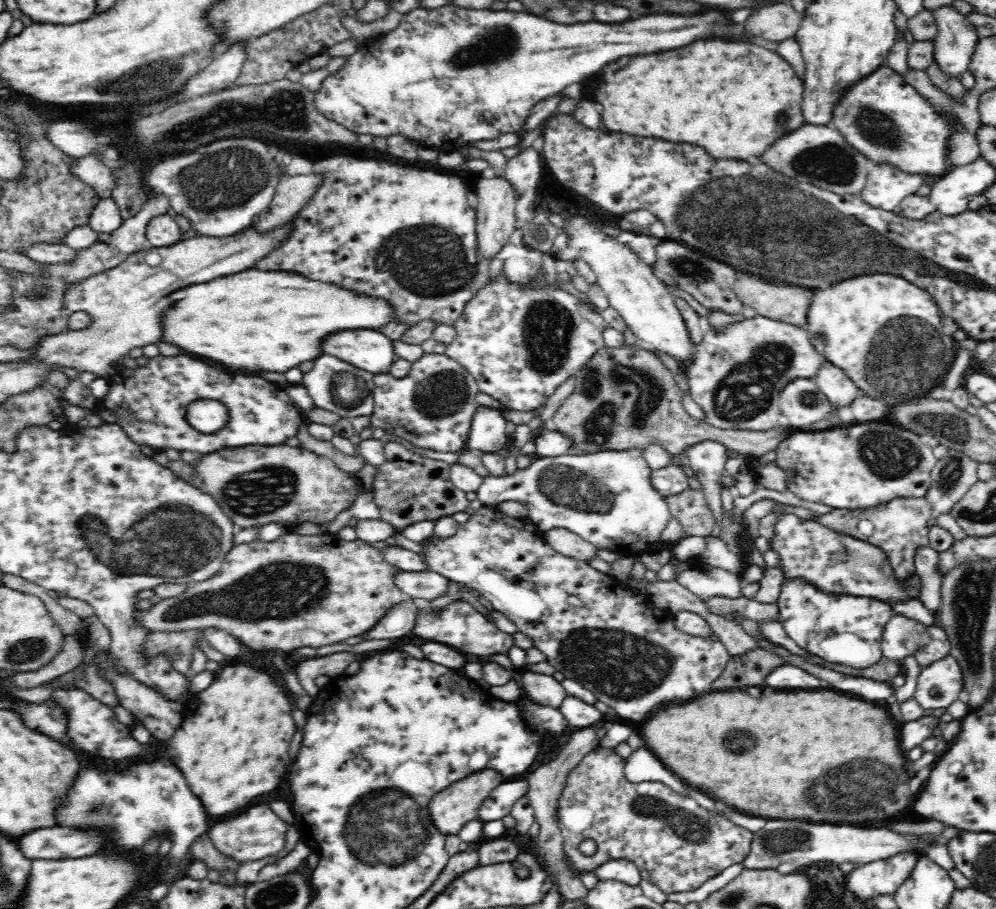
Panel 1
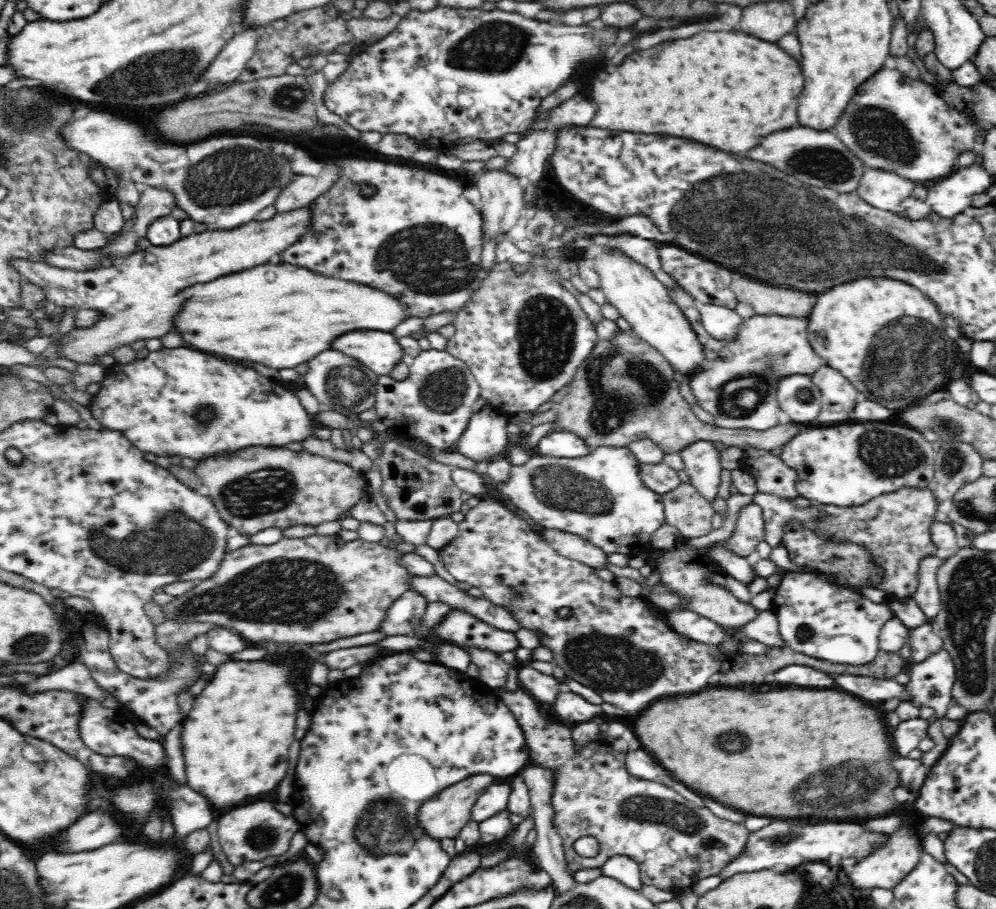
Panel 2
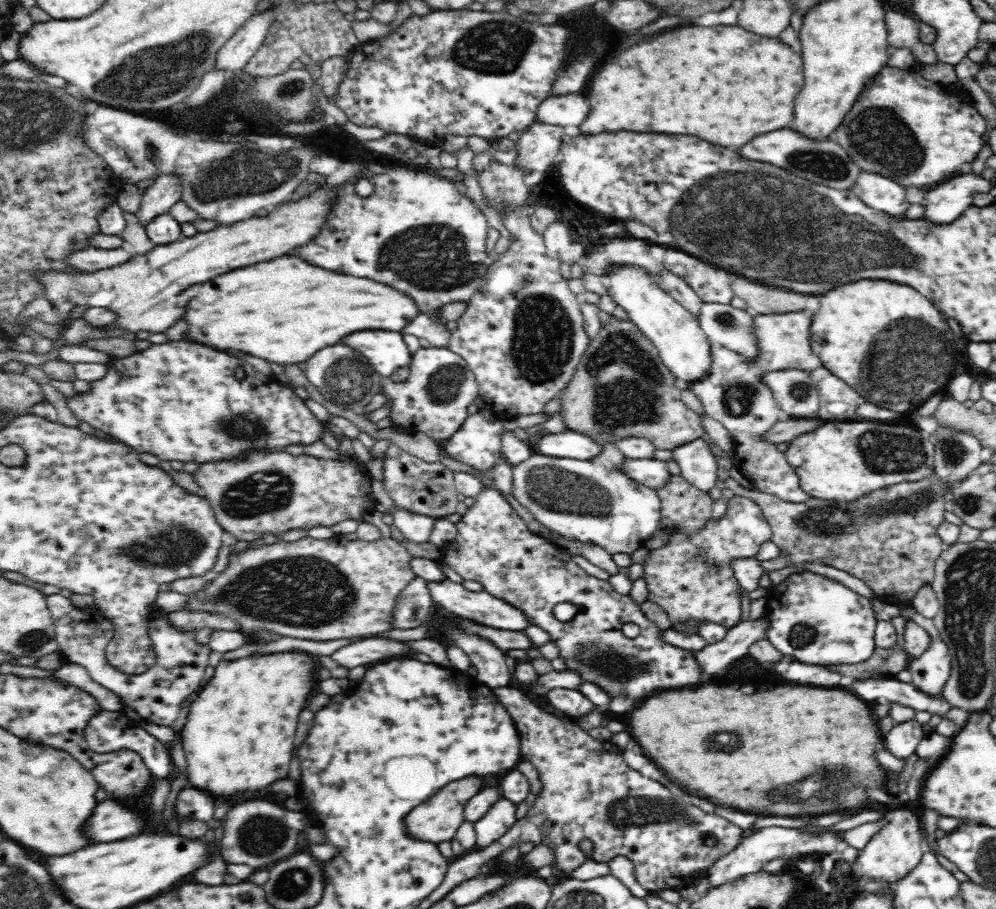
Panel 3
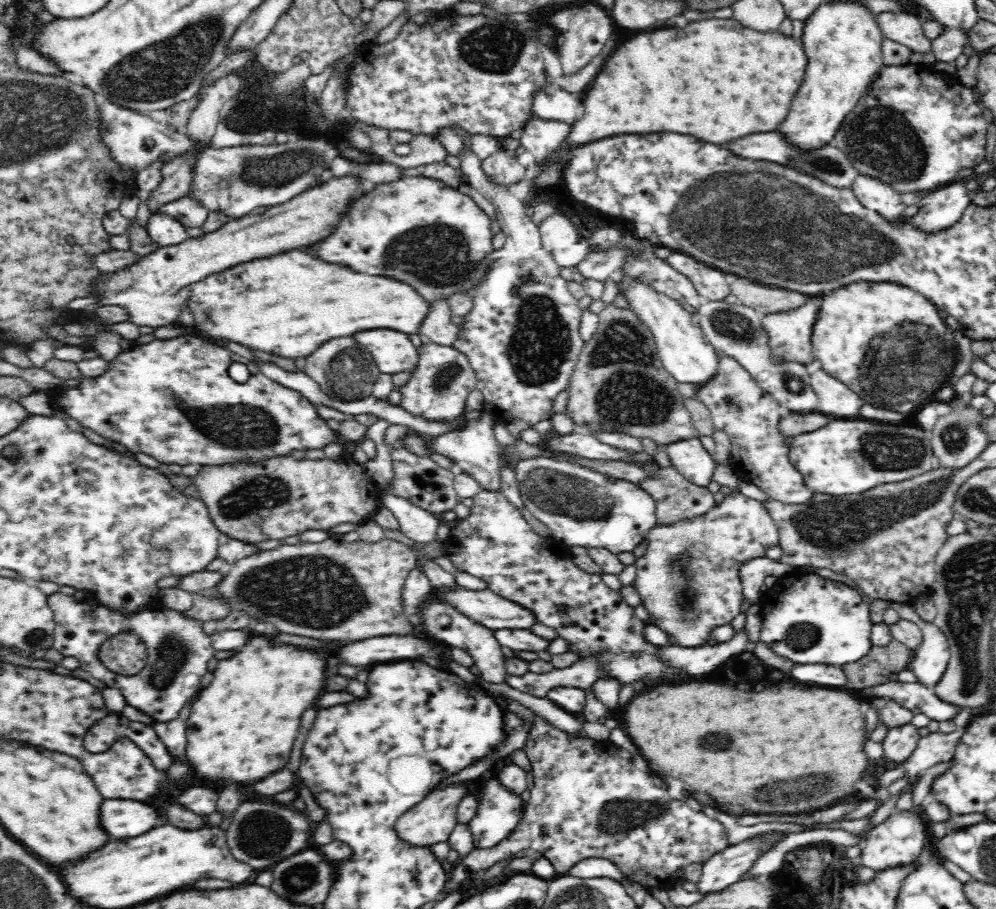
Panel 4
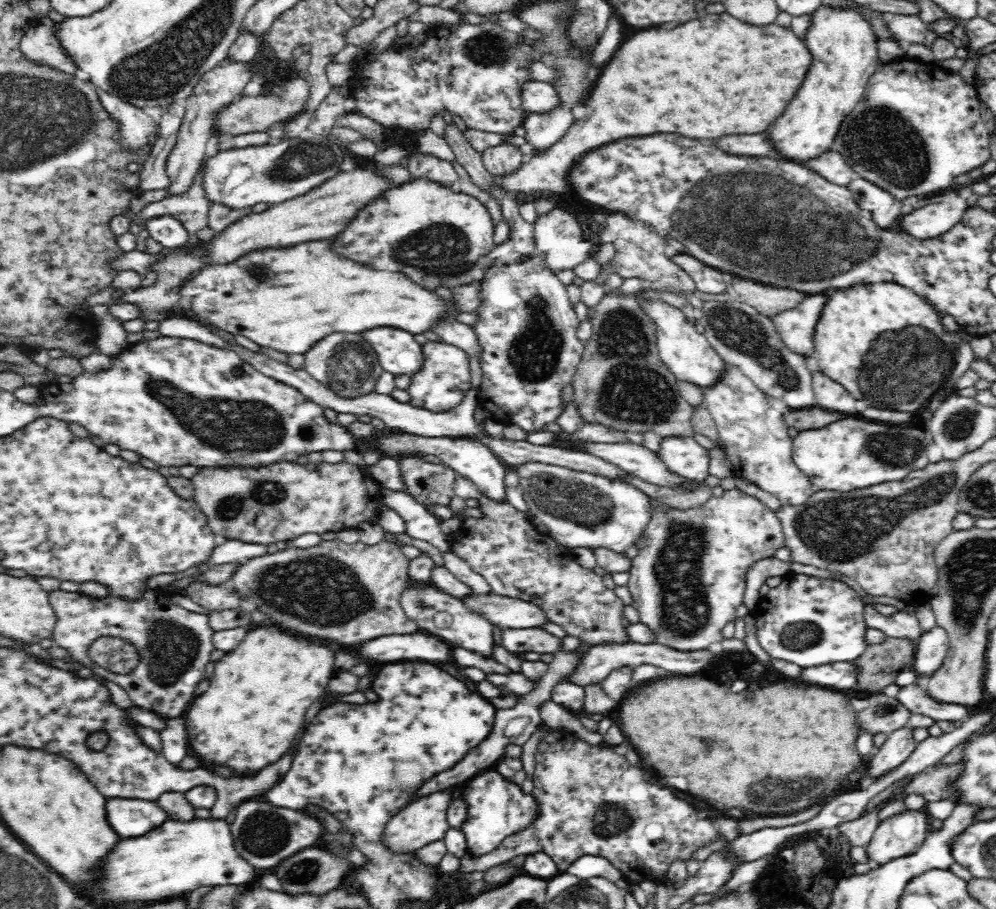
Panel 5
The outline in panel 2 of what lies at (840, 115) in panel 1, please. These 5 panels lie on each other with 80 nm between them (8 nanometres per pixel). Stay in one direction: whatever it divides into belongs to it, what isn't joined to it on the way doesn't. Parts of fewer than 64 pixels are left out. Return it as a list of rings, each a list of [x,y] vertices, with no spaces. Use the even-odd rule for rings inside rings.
[[[885,67],[858,86],[856,94],[842,110],[831,131],[868,167],[890,170],[902,178],[917,182],[936,181],[948,176],[956,169],[958,154],[974,148],[974,138],[979,132],[978,123],[970,123],[966,114],[946,105],[932,85],[907,78],[897,69]]]

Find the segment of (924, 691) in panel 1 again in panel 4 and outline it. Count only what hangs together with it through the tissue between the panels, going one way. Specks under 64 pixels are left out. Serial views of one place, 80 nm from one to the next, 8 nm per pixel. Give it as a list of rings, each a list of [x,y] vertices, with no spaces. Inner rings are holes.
[[[892,602],[891,606],[901,619],[914,622],[920,627],[923,639],[908,668],[914,673],[916,682],[926,684],[926,688],[934,690],[947,669],[951,655],[946,635],[933,621],[924,620],[912,604]]]

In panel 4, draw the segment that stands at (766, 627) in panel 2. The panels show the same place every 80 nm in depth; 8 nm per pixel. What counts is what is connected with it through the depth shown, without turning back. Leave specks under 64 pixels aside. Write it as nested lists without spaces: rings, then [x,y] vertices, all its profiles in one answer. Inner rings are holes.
[[[741,628],[726,642],[714,645],[688,648],[682,645],[661,646],[661,658],[670,666],[693,675],[709,676],[718,670],[730,657],[746,652],[749,648],[749,634]]]

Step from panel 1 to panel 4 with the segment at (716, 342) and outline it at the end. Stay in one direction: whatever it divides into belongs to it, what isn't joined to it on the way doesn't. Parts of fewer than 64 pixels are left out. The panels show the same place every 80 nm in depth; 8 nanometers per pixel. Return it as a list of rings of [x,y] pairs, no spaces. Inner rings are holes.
[[[814,304],[802,308],[763,315],[762,327],[768,335],[768,347],[772,351],[772,361],[798,362],[810,364],[815,356],[812,348],[812,328],[818,308]],[[718,352],[718,364],[716,374],[700,385],[696,391],[696,397],[711,414],[711,420],[716,429],[722,429],[730,437],[732,443],[732,455],[730,466],[736,470],[739,479],[749,481],[758,486],[762,492],[770,498],[779,500],[786,504],[804,504],[808,502],[814,493],[805,486],[803,475],[794,468],[788,458],[790,448],[785,444],[785,438],[779,436],[778,422],[788,410],[779,405],[770,393],[764,392],[757,384],[754,377],[734,358],[728,358],[725,354]]]

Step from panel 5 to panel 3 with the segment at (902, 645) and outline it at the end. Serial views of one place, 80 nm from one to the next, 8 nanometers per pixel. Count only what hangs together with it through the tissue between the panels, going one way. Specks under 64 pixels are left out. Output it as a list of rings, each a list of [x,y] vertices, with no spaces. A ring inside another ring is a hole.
[[[898,645],[892,648],[874,649],[874,654],[862,662],[862,664],[840,664],[840,666],[824,666],[832,672],[838,672],[842,676],[850,676],[854,680],[858,678],[888,678],[894,679],[901,670],[906,670],[911,658],[909,653],[902,651]]]

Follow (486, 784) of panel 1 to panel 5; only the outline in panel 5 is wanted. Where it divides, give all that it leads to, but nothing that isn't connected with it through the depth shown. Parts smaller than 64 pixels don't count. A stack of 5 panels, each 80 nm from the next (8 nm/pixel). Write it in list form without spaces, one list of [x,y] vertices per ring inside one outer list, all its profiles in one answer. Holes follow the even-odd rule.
[[[458,787],[423,796],[403,808],[388,822],[383,840],[394,852],[413,852],[437,840],[443,840],[451,827],[447,819],[450,803],[459,795]]]

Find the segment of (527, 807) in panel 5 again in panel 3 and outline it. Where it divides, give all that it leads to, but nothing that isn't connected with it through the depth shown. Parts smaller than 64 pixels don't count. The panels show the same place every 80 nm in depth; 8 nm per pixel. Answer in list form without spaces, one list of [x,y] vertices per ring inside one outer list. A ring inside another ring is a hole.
[[[502,797],[494,803],[494,806],[474,823],[477,832],[478,846],[484,848],[496,842],[517,821],[514,812],[516,805],[512,801]]]

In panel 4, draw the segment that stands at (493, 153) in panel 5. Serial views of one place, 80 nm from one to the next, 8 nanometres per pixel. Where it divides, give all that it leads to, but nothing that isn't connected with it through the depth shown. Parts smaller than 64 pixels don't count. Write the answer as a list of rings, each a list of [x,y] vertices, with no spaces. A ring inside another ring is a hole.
[[[500,150],[481,162],[482,170],[492,183],[508,189],[522,180],[525,168],[510,155],[510,150]]]

